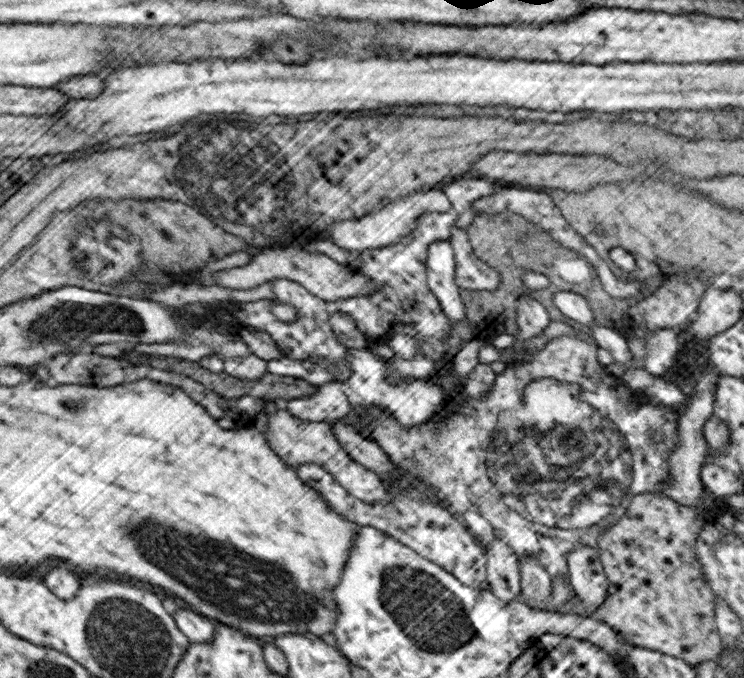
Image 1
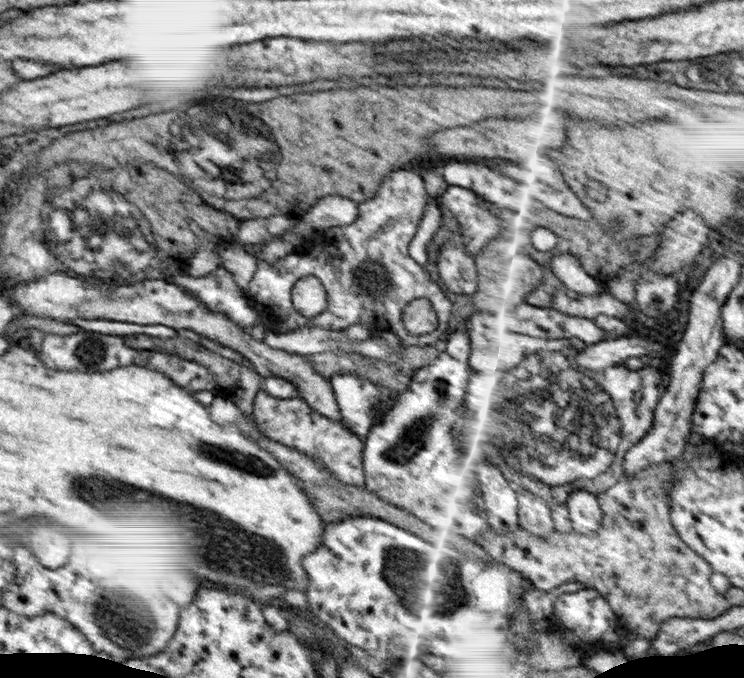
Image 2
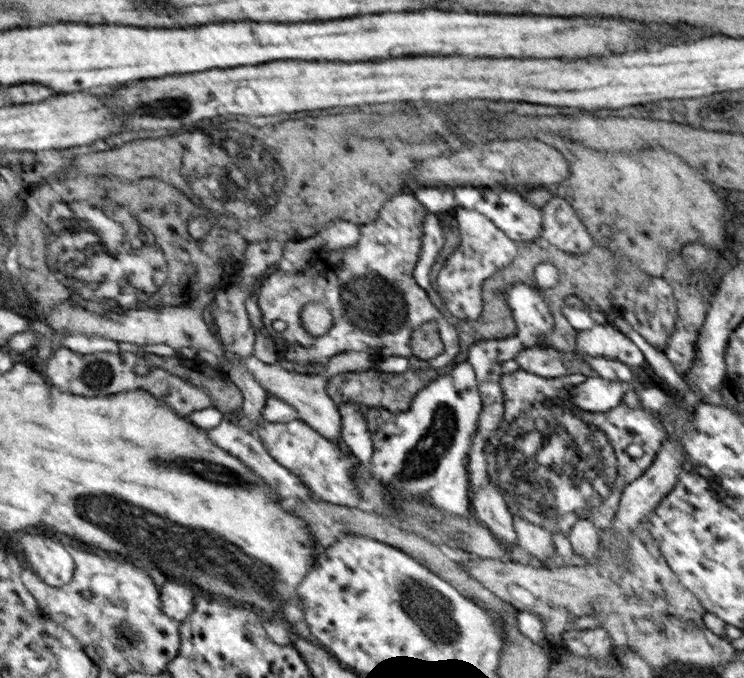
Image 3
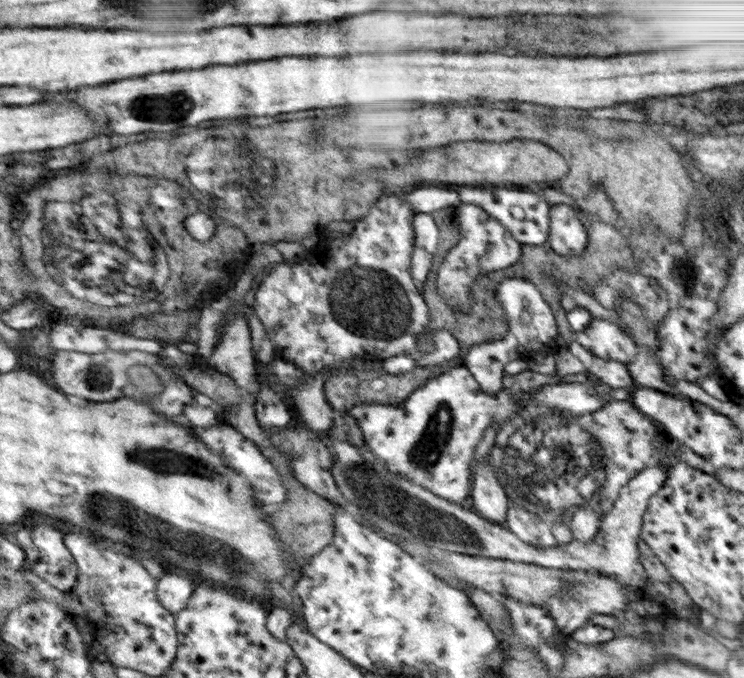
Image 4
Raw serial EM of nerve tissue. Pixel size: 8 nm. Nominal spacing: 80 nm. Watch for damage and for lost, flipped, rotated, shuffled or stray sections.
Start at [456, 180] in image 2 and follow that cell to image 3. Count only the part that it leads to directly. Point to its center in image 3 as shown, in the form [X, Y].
[519, 221]

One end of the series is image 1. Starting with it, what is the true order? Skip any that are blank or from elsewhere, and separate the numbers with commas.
1, 2, 3, 4

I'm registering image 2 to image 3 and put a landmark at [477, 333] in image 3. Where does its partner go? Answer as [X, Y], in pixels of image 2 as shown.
[470, 308]

